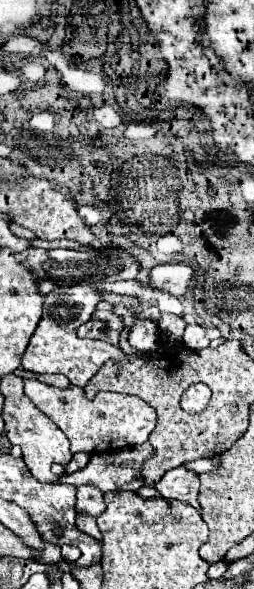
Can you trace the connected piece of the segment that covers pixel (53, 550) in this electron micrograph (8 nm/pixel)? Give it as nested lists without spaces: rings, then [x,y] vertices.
[[[43,542],[43,548],[39,550],[39,562],[45,562],[45,564],[59,564],[63,558],[61,558],[61,548],[53,542]]]

